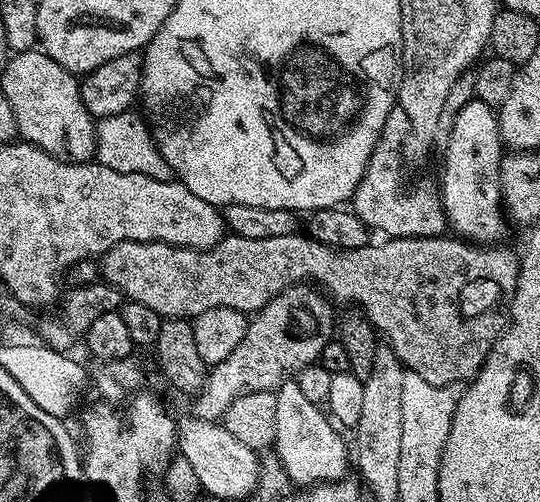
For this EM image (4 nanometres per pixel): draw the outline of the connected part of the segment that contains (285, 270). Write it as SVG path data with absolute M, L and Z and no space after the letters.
M231 233L207 251L174 247L168 243L125 241L113 245L101 256L101 275L128 300L147 305L153 312L169 319L187 319L218 307L254 313L261 311L266 303L289 286L318 285L332 300L356 303L355 307L366 316L406 370L425 377L429 385L448 387L454 383L466 384L482 369L496 336L483 335L487 331L483 323L472 325L471 331L475 335L463 334L467 331L467 323L474 321L478 311L506 308L510 304L519 280L521 259L504 245L476 245L459 237L447 238L443 235L420 239L388 238L383 241L387 243L379 243L376 247L368 245L352 251L326 247L303 233L265 240L247 240Z

